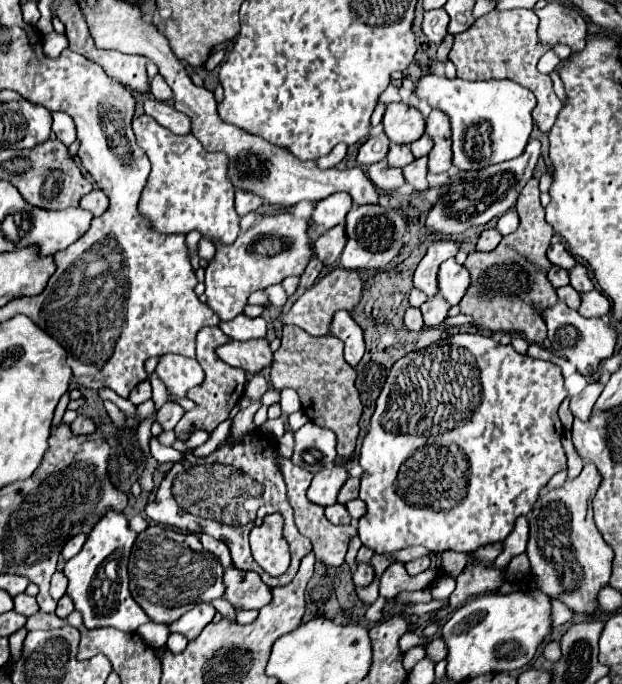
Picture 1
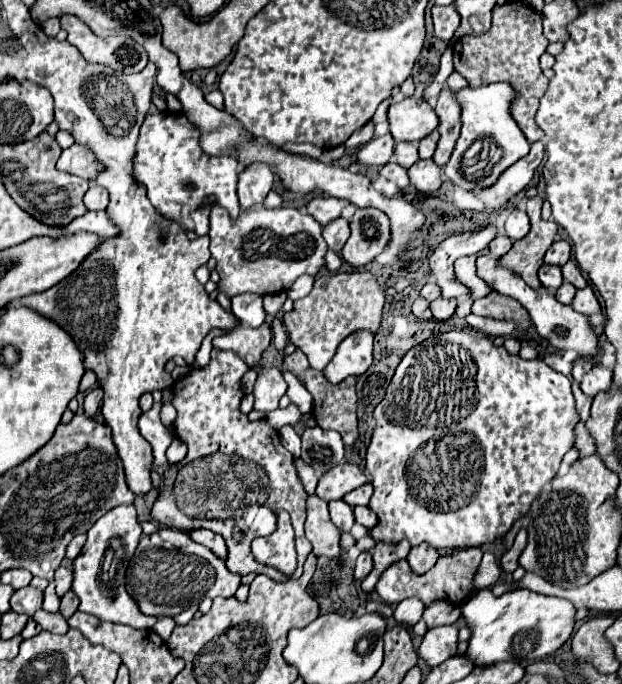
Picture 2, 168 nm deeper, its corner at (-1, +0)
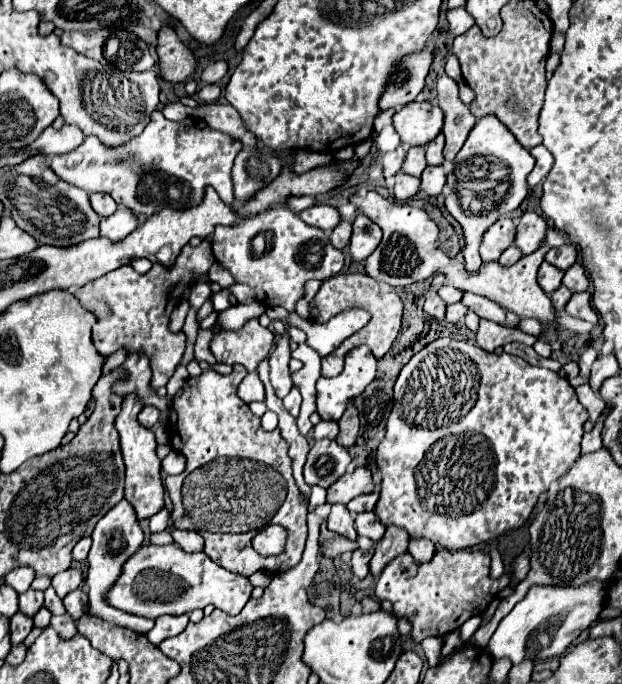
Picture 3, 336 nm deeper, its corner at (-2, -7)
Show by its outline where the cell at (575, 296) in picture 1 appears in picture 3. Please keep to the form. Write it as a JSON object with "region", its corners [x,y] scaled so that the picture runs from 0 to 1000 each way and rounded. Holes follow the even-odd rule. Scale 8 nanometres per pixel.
{"region":[[[900,418],[884,436],[887,436],[887,444],[891,444],[891,450],[894,453],[900,453],[900,450],[907,450],[910,447],[910,442],[916,439],[916,433],[920,433],[920,427],[910,421],[910,418]]]}

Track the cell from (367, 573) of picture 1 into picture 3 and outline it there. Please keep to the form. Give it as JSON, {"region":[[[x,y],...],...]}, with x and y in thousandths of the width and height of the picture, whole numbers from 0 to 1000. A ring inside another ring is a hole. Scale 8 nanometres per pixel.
{"region":[[[569,804],[566,807],[566,819],[563,819],[563,827],[566,827],[566,836],[582,848],[595,833],[592,833],[592,825],[595,825],[595,816],[598,816],[601,804]]]}

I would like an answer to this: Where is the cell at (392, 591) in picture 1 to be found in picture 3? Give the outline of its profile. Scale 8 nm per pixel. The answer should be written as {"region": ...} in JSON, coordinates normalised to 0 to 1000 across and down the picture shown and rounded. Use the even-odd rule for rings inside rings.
{"region":[[[704,801],[691,822],[672,825],[656,807],[637,813],[605,851],[605,874],[627,877],[640,904],[656,904],[662,936],[678,939],[688,930],[717,930],[736,921],[752,904],[775,898],[797,868],[820,857],[820,839],[788,845],[788,810],[778,804],[714,804]]]}

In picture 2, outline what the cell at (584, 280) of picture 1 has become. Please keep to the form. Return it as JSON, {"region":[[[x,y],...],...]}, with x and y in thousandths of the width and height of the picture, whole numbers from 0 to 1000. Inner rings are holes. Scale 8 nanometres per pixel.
{"region":[[[912,382],[902,393],[905,393],[905,405],[908,405],[908,411],[915,411],[918,417],[924,417],[928,423],[944,420],[944,411],[941,411],[941,405],[934,402],[934,396],[931,396],[931,390],[928,390],[924,382]]]}

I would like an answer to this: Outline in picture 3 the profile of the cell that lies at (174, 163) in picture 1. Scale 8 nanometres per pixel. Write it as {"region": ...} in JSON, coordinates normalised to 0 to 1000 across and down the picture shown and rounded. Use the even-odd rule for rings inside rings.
{"region":[[[251,161],[232,193],[190,216],[167,216],[154,199],[138,199],[138,205],[116,222],[74,228],[74,234],[87,254],[109,269],[125,272],[141,284],[170,281],[186,292],[186,298],[209,304],[219,313],[244,316],[264,301],[318,301],[331,272],[344,272],[350,287],[363,298],[373,298],[376,281],[370,249],[386,219],[389,211],[383,205],[376,205],[370,196],[341,190],[322,173],[277,178],[264,173],[257,161]]]}

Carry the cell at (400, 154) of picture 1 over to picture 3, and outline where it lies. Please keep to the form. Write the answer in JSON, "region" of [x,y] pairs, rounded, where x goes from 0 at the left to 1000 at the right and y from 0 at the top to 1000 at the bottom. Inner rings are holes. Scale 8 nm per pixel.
{"region":[[[666,213],[656,219],[656,228],[646,240],[646,249],[656,251],[659,257],[675,257],[685,243],[688,243],[685,240],[685,213]]]}

